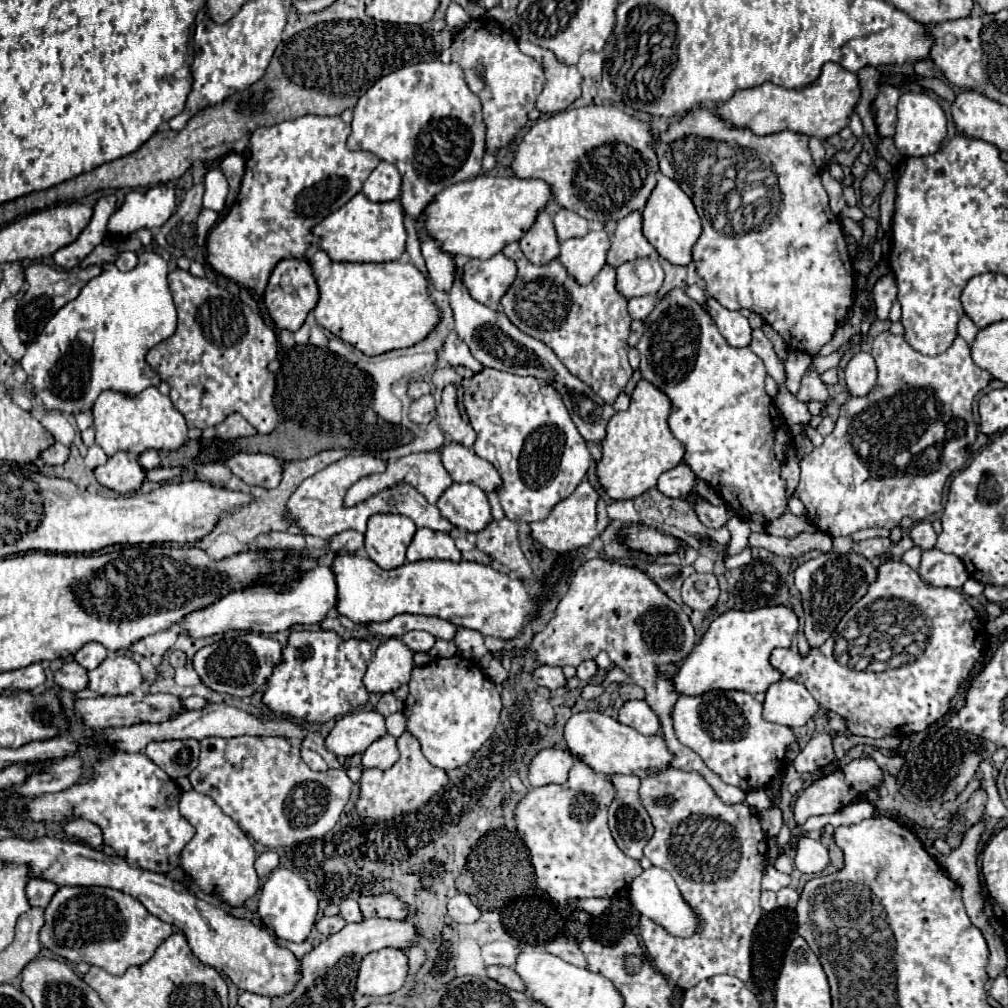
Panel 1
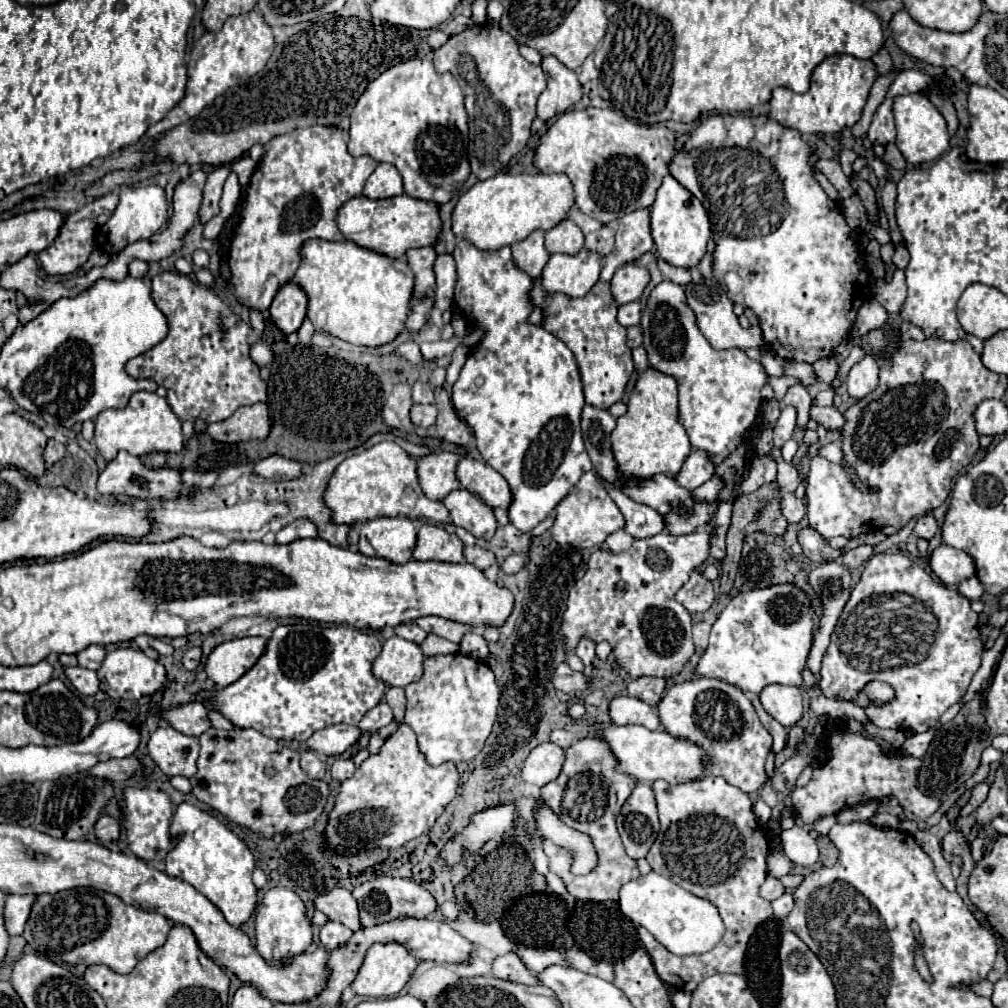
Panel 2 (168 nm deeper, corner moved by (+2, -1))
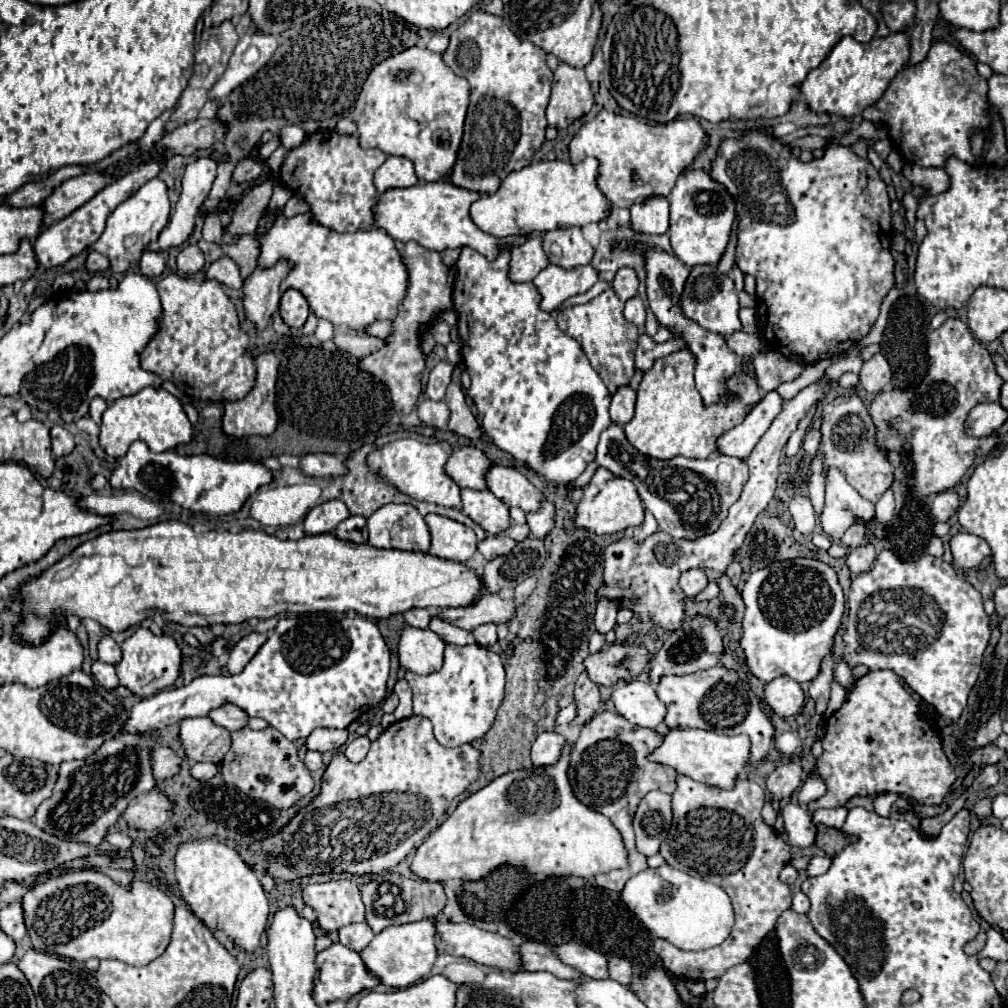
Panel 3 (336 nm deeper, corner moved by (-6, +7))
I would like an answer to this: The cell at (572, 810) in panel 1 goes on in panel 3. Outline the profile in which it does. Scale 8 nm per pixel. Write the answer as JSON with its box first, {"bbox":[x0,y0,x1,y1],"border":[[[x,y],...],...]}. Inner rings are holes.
{"bbox":[571,712,677,892],"border":[[[599,712],[595,714],[581,730],[573,752],[571,752],[571,766],[575,766],[575,794],[577,798],[587,804],[589,808],[605,814],[621,832],[625,848],[629,850],[629,868],[625,870],[613,870],[609,874],[595,876],[593,882],[601,888],[621,892],[625,886],[625,880],[635,876],[637,872],[647,868],[645,856],[641,856],[635,850],[635,834],[633,834],[633,812],[639,800],[649,790],[663,790],[673,794],[677,788],[677,772],[665,764],[657,764],[649,760],[649,752],[653,748],[661,746],[661,732],[651,728],[641,728],[629,724],[621,714],[617,712]]]}

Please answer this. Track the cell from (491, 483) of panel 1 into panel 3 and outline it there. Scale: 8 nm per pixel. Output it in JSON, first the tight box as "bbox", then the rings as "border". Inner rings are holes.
{"bbox":[487,466,545,514],"border":[[[491,466],[487,472],[487,486],[505,506],[517,506],[525,514],[537,512],[545,500],[523,472],[509,466]]]}

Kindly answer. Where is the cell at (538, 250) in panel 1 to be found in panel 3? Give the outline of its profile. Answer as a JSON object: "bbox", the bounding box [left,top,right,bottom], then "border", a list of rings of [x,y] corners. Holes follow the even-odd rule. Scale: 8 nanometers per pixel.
{"bbox":[509,232,547,282],"border":[[[531,232],[529,240],[521,246],[515,246],[511,250],[511,262],[509,262],[509,280],[513,282],[531,282],[545,266],[547,256],[541,248],[541,234]]]}

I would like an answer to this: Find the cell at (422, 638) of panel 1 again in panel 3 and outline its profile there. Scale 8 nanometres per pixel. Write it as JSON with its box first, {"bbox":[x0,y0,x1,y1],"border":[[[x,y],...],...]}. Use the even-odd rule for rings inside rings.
{"bbox":[405,608,431,628],"border":[[[411,608],[405,612],[405,622],[415,628],[427,628],[431,620],[431,610],[425,608]]]}

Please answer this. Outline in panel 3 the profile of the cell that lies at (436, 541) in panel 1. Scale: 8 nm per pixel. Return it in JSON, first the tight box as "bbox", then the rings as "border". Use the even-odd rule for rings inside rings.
{"bbox":[425,514,477,562],"border":[[[427,514],[425,522],[431,530],[429,554],[453,562],[467,562],[475,554],[477,536],[465,524],[439,514]]]}

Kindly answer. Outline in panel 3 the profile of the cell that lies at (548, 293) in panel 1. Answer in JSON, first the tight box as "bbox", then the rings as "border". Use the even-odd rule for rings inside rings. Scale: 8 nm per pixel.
{"bbox":[557,288,639,394],"border":[[[607,288],[603,294],[589,300],[587,304],[579,304],[579,306],[561,310],[557,316],[557,326],[567,336],[573,336],[573,340],[577,340],[581,344],[583,352],[589,356],[591,366],[597,370],[597,374],[601,376],[601,380],[605,382],[605,386],[609,388],[611,394],[615,394],[615,390],[619,386],[629,384],[631,376],[635,374],[633,358],[635,358],[639,332],[637,332],[635,324],[625,320],[623,302],[617,298],[613,288]]]}

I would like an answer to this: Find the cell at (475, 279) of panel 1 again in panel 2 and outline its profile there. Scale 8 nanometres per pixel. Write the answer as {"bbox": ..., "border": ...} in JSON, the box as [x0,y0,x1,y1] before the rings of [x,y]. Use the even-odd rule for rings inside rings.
{"bbox":[453,240,593,532],"border":[[[457,240],[453,254],[459,274],[455,304],[485,330],[483,340],[471,350],[459,380],[453,384],[455,412],[473,428],[477,450],[483,460],[507,480],[513,494],[507,510],[511,524],[521,532],[529,532],[553,512],[553,508],[579,482],[583,472],[593,468],[579,428],[581,408],[585,404],[583,384],[573,352],[541,326],[527,324],[527,316],[531,312],[531,278],[517,268],[511,248],[505,246],[497,252],[483,252],[465,240]]]}

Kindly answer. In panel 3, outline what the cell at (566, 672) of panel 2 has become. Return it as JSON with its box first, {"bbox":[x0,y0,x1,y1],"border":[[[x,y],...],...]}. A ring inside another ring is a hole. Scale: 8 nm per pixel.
{"bbox":[585,642,651,686],"border":[[[615,642],[605,652],[591,654],[585,660],[585,670],[595,684],[615,686],[619,680],[635,680],[647,670],[651,654],[641,644]]]}

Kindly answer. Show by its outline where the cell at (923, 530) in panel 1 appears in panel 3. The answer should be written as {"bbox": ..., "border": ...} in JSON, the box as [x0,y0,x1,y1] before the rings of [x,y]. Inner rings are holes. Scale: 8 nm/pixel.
{"bbox":[931,490,959,522],"border":[[[945,490],[933,498],[931,514],[935,516],[937,522],[947,522],[957,512],[957,508],[959,508],[959,494],[955,490]]]}

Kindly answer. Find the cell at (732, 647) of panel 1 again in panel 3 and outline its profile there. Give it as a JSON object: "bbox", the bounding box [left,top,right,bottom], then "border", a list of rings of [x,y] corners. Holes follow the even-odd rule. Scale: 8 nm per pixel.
{"bbox":[741,558,845,684],"border":[[[793,558],[773,562],[767,568],[751,572],[741,590],[741,596],[745,602],[745,616],[741,622],[741,648],[745,650],[747,666],[751,668],[751,672],[763,682],[771,682],[777,676],[791,676],[799,684],[811,682],[819,674],[823,658],[831,654],[835,646],[835,634],[841,626],[845,612],[845,596],[835,570],[815,558]]]}

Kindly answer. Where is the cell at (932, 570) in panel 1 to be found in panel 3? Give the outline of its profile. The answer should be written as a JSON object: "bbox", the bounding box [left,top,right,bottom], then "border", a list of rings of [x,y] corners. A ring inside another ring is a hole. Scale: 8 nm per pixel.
{"bbox":[951,532,991,568],"border":[[[959,532],[951,538],[951,552],[961,568],[977,568],[983,558],[991,556],[987,540],[981,540],[979,536],[973,536],[969,532]]]}

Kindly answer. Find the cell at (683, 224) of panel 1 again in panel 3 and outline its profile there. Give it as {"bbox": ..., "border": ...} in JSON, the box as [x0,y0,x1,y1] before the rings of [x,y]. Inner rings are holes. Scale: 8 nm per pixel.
{"bbox":[669,170,735,266],"border":[[[685,170],[673,192],[669,194],[671,204],[671,246],[679,260],[687,266],[697,264],[719,264],[729,240],[731,228],[735,220],[735,200],[727,192],[723,184],[717,184],[707,172],[703,170]]]}

